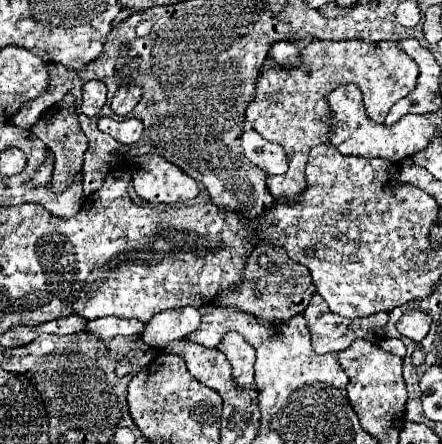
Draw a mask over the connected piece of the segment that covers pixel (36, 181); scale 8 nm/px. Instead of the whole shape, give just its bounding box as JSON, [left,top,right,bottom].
[23,151,55,189]

